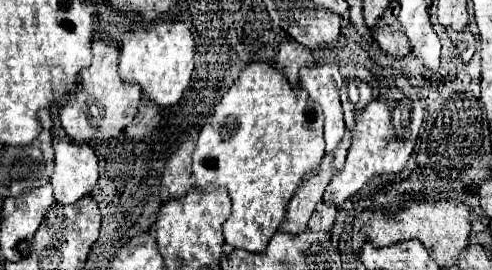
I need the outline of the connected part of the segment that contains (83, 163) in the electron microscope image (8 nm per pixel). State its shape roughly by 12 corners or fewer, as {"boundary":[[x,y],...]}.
{"boundary":[[53,139],[55,199],[89,195],[97,183],[95,151],[87,143]]}

